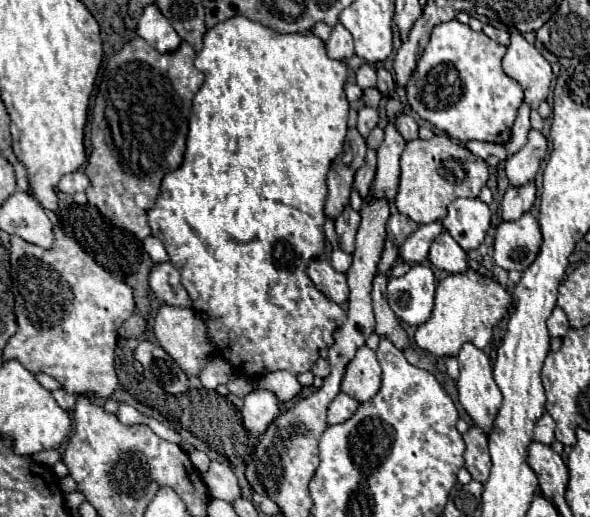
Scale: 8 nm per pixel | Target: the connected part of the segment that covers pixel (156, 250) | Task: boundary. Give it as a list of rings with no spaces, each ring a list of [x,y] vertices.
[[[154,236],[146,238],[146,240],[144,240],[144,248],[146,248],[146,252],[150,254],[150,258],[152,258],[152,262],[154,262],[154,264],[160,264],[160,262],[168,262],[168,254],[166,254],[166,248],[162,246],[162,242],[160,242],[158,238],[154,238]]]

